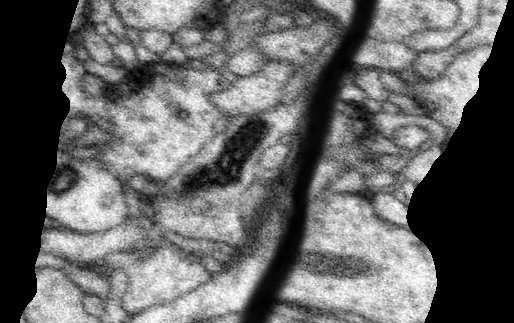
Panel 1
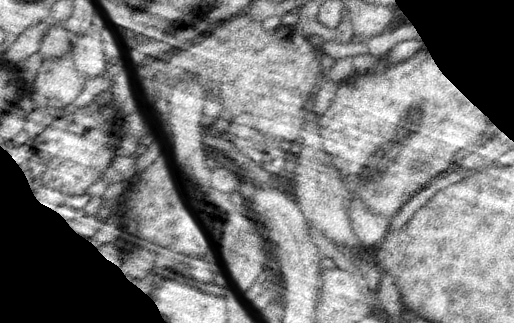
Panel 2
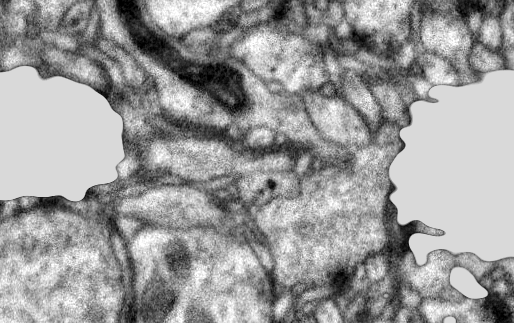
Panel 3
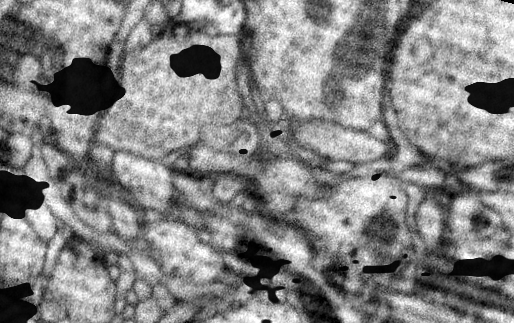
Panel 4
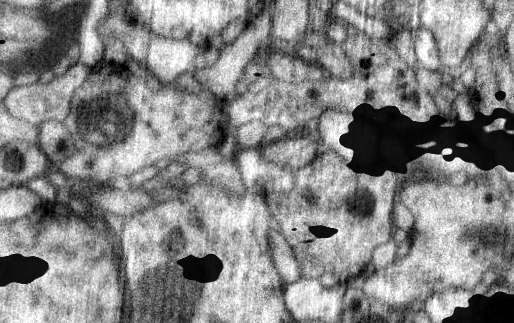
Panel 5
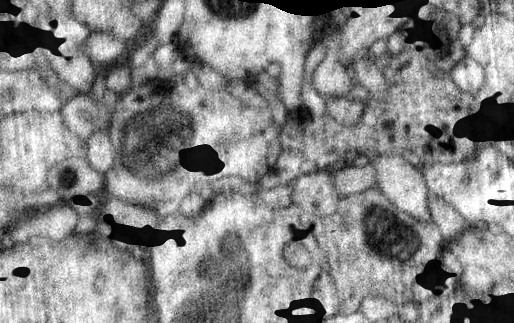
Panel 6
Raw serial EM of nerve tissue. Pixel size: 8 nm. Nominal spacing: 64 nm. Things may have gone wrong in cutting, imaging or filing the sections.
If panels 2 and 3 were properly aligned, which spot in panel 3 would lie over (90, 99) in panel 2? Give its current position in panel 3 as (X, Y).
(411, 49)

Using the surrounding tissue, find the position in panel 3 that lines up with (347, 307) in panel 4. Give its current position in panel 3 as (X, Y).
(114, 46)

